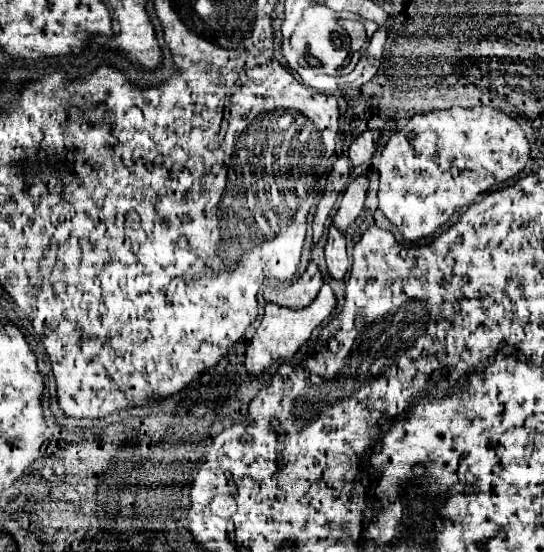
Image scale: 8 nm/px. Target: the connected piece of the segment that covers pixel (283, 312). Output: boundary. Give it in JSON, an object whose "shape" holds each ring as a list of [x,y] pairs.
{"shape":[[[322,285],[316,301],[312,301],[308,309],[284,309],[280,305],[266,303],[264,319],[246,349],[246,367],[252,373],[252,377],[260,377],[262,371],[270,367],[272,361],[276,359],[290,359],[300,349],[300,345],[304,345],[304,341],[310,339],[314,327],[318,327],[334,311],[334,307],[336,307],[336,297],[330,285]]]}

